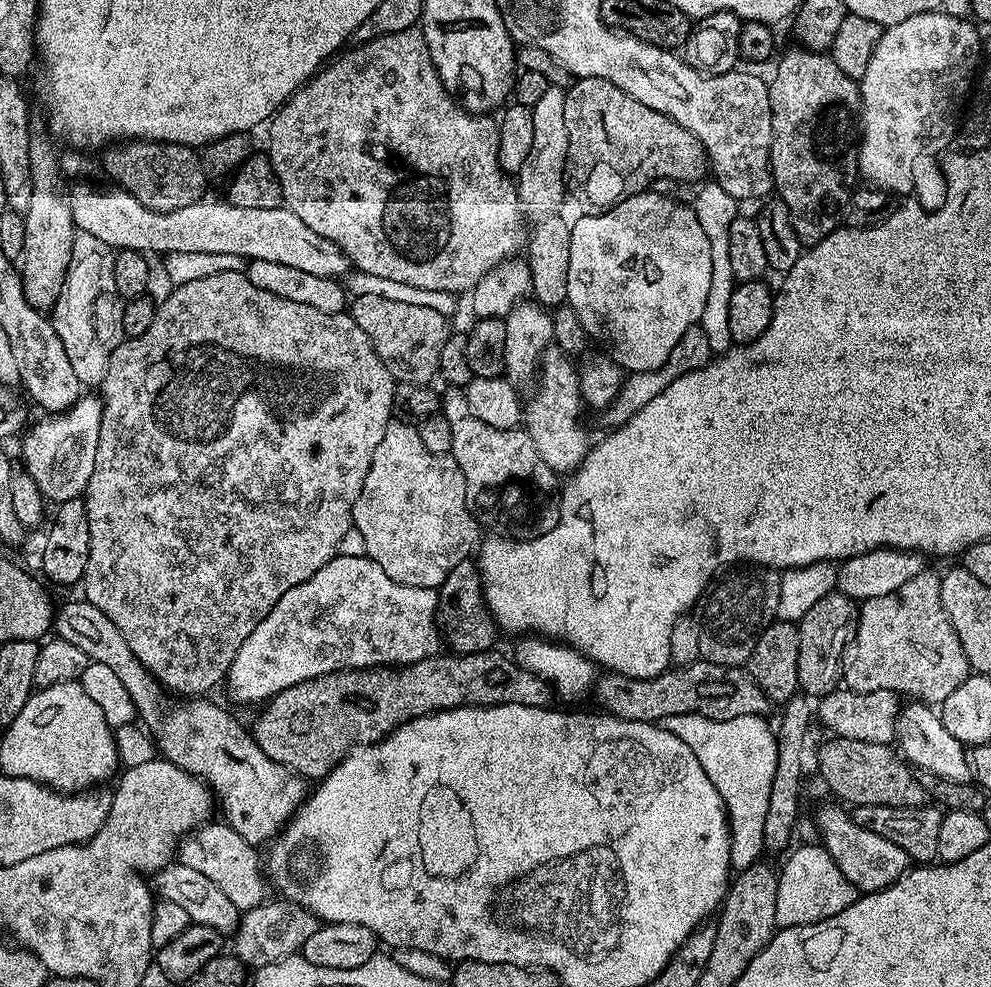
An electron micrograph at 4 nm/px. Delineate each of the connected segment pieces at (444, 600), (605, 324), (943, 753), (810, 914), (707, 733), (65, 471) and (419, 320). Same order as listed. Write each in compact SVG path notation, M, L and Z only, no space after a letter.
M473 559L463 560L446 574L446 578L438 589L440 607L438 609L438 622L445 640L453 653L465 656L470 653L491 651L495 647L498 629L491 612L483 598L483 584L477 563Z
M645 190L618 202L607 210L597 211L592 216L584 216L577 224L571 225L570 234L570 270L566 274L566 304L574 310L578 322L583 326L589 337L597 336L600 340L608 340L612 347L610 356L619 364L625 373L653 372L656 368L663 368L670 358L670 350L678 346L682 334L686 330L699 325L702 318L702 309L706 306L706 298L710 295L710 274L712 263L710 262L710 238L706 238L706 230L702 230L702 222L698 222L695 211L676 200L671 200L671 195L655 190Z
M923 702L908 703L903 705L902 715L896 722L896 740L901 757L921 773L929 772L932 776L941 776L941 781L973 783L974 773L965 745L960 744L958 738L950 734L950 730L946 730L939 715L929 705Z
M823 843L804 844L801 848L793 847L783 857L784 865L778 868L778 902L774 909L777 929L793 928L817 924L850 906L858 899L858 893L838 870L834 858L824 849Z
M674 714L664 717L662 721L663 728L670 730L670 734L678 734L678 738L694 750L694 758L702 762L702 770L706 770L718 794L724 799L732 833L730 858L736 870L757 863L764 852L763 823L766 822L771 783L774 782L779 754L777 733L773 725L768 725L764 719L763 715L711 720L698 714Z
M81 395L79 400L74 402L74 406L63 414L52 414L48 420L40 420L32 429L29 427L23 433L24 436L24 464L27 475L38 486L38 490L44 496L45 501L55 502L57 505L67 500L74 500L83 497L86 486L90 480L90 474L94 472L94 458L96 457L96 447L98 446L98 430L102 422L102 410L104 401L99 395Z
M362 294L355 297L350 304L350 314L354 318L354 322L358 322L358 326L367 334L369 342L380 356L380 361L388 367L388 372L392 375L393 381L401 384L428 384L431 381L431 376L435 377L439 373L442 346L446 346L450 335L450 327L448 328L448 324L450 324L449 317L438 314L438 310L429 310L426 306L410 306L407 302L390 302L390 298L378 298L378 294Z

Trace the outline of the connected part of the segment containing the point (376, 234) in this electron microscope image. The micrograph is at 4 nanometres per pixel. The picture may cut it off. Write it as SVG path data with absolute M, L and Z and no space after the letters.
M419 27L376 36L373 40L365 40L355 46L357 48L349 47L331 62L325 63L311 80L304 83L278 109L267 125L269 128L266 155L282 186L283 207L298 214L298 218L302 218L302 222L306 222L306 226L310 226L314 234L318 234L323 240L334 242L334 246L341 248L355 271L375 274L377 278L390 278L393 282L410 282L410 286L422 286L422 290L442 290L453 294L471 293L472 287L484 275L515 253L512 251L520 244L520 227L526 219L517 185L513 177L500 167L500 125L491 115L465 111L458 103L457 97L444 87L430 58L424 33Z

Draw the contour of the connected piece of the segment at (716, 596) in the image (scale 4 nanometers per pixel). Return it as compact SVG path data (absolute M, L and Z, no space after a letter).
M744 562L723 569L708 583L698 601L700 616L695 617L700 659L727 668L747 665L758 638L777 619L780 575L777 569Z

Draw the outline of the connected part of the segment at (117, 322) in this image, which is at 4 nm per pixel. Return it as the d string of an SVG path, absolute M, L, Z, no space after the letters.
M77 231L73 240L66 282L62 286L62 294L56 307L51 309L50 319L58 330L58 338L62 338L62 346L66 346L66 358L70 358L70 366L74 366L74 374L78 374L81 385L96 386L103 380L112 351L125 339L122 330L124 305L125 301L118 294L118 286L114 286L114 250L109 244L102 242L102 238L94 238L94 234Z

